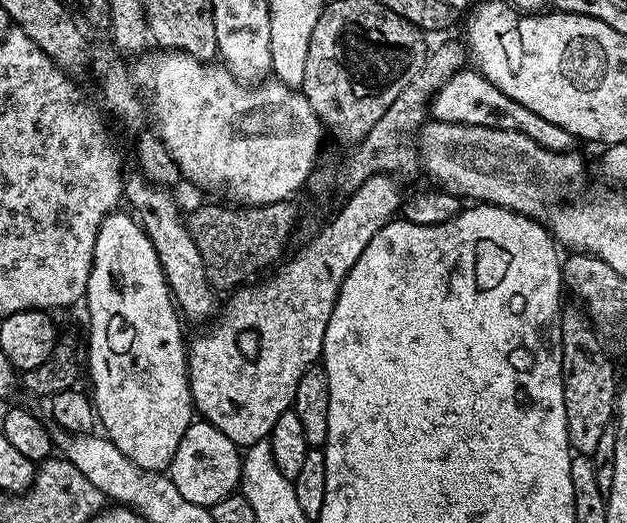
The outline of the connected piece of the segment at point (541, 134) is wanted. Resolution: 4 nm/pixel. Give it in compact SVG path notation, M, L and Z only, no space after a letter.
M465 66L461 72L454 73L432 95L430 116L434 120L455 124L525 132L531 140L538 142L543 148L553 150L568 150L574 144L573 136L566 130L562 130L562 126L554 126L554 122L546 122L546 118L538 118L538 114L526 110L526 106L522 106L522 102L514 102L514 98L506 98L506 94L502 94L502 90L498 90L498 86L489 82L479 70L473 70L468 66Z

